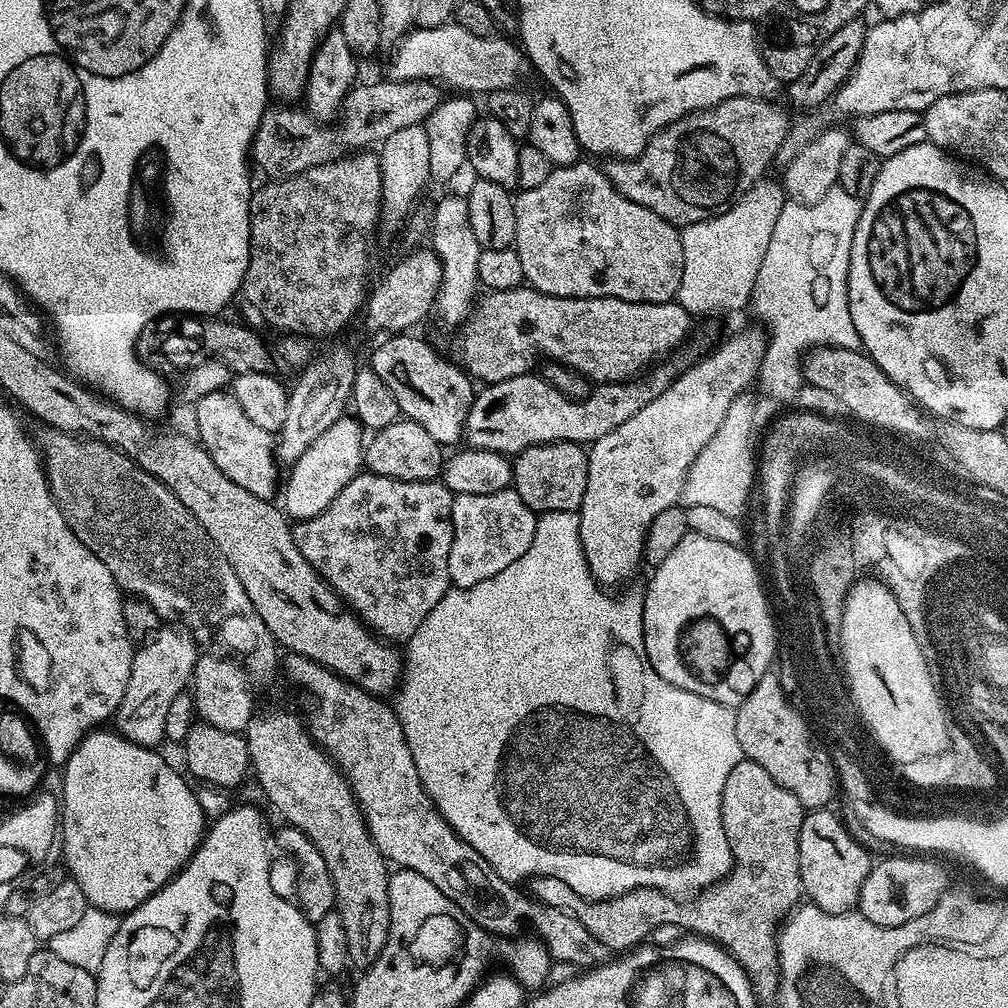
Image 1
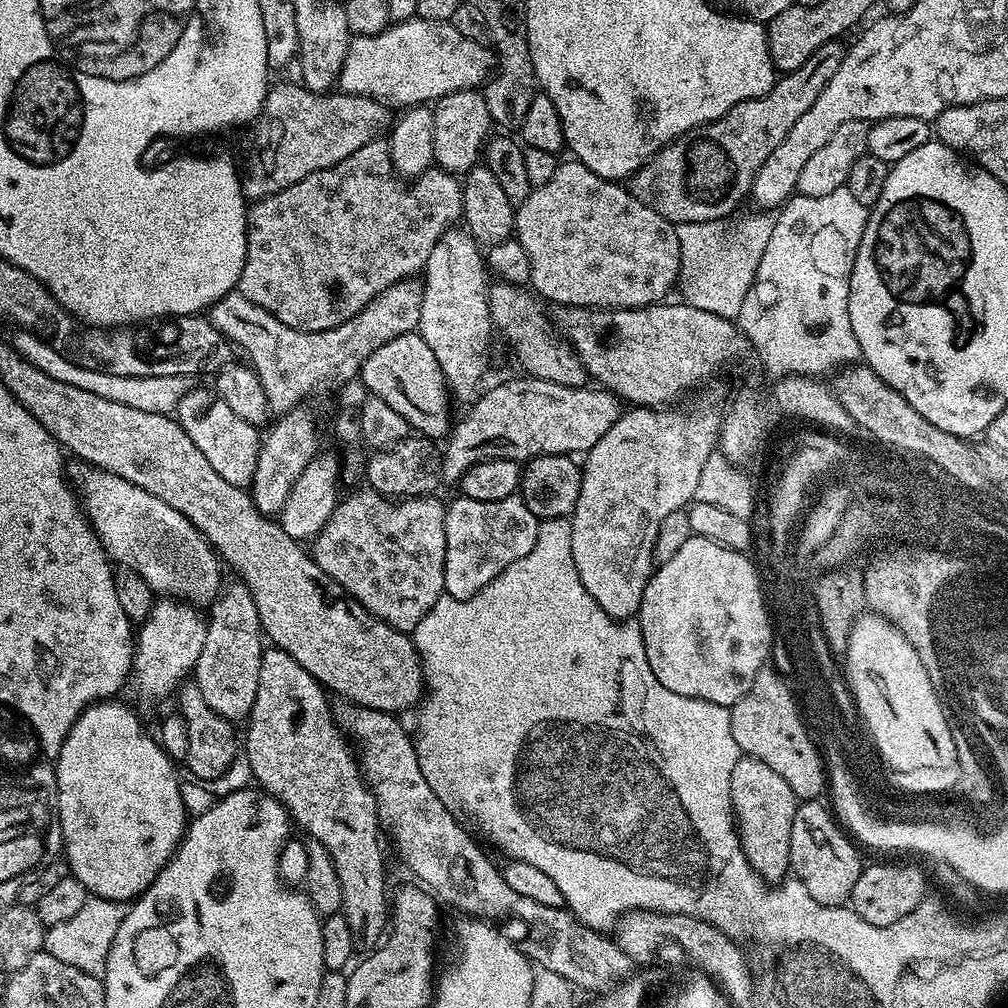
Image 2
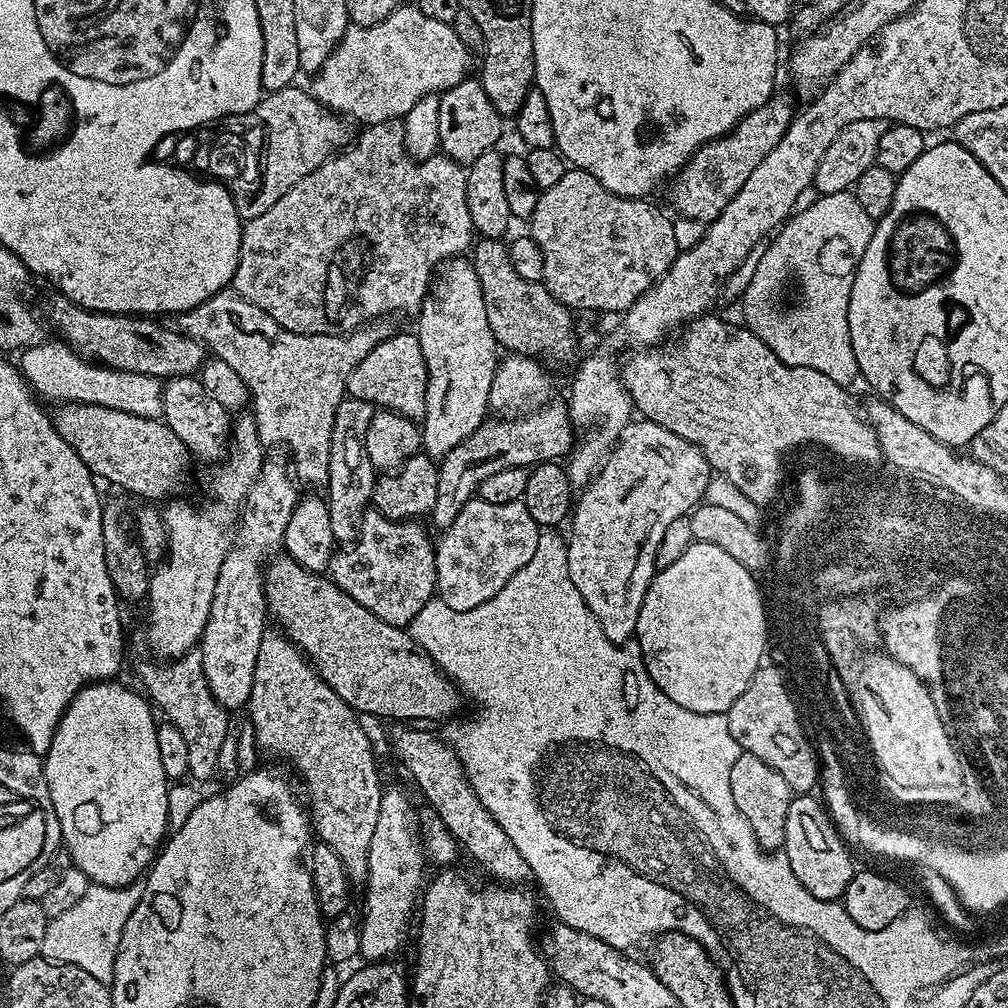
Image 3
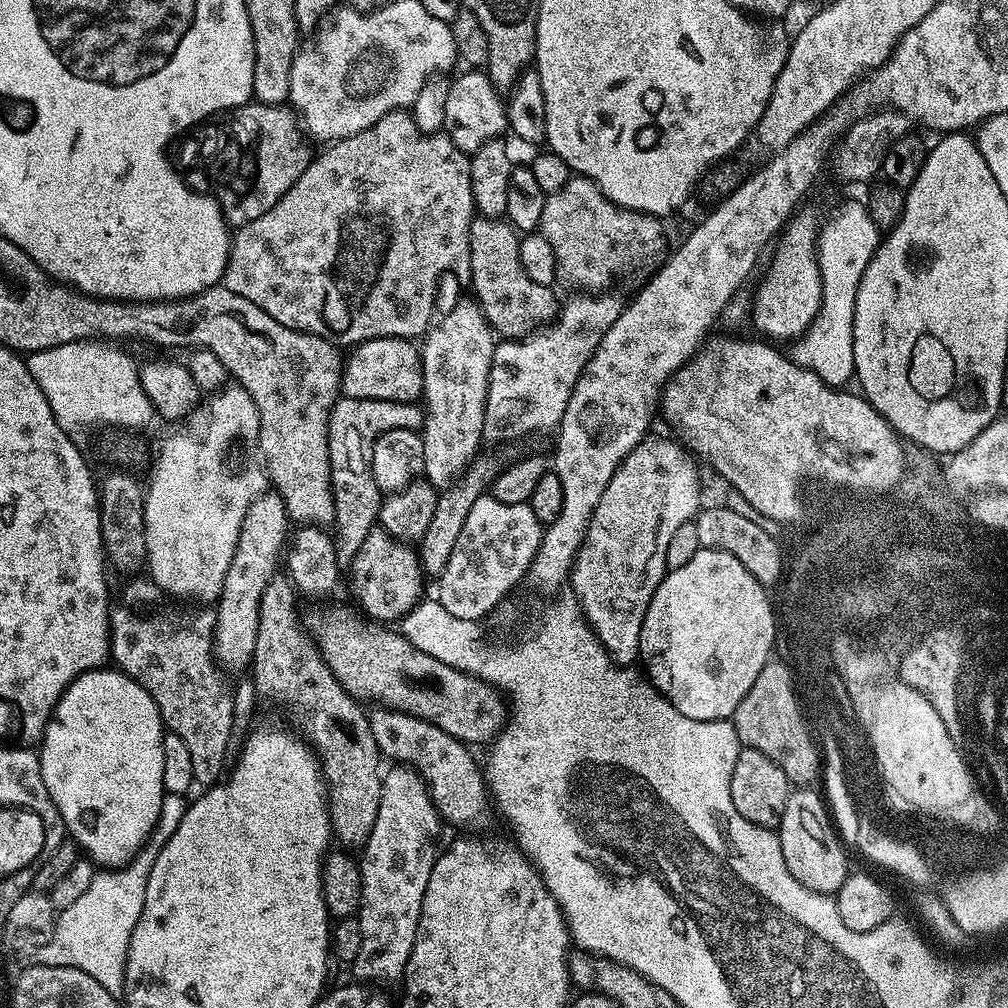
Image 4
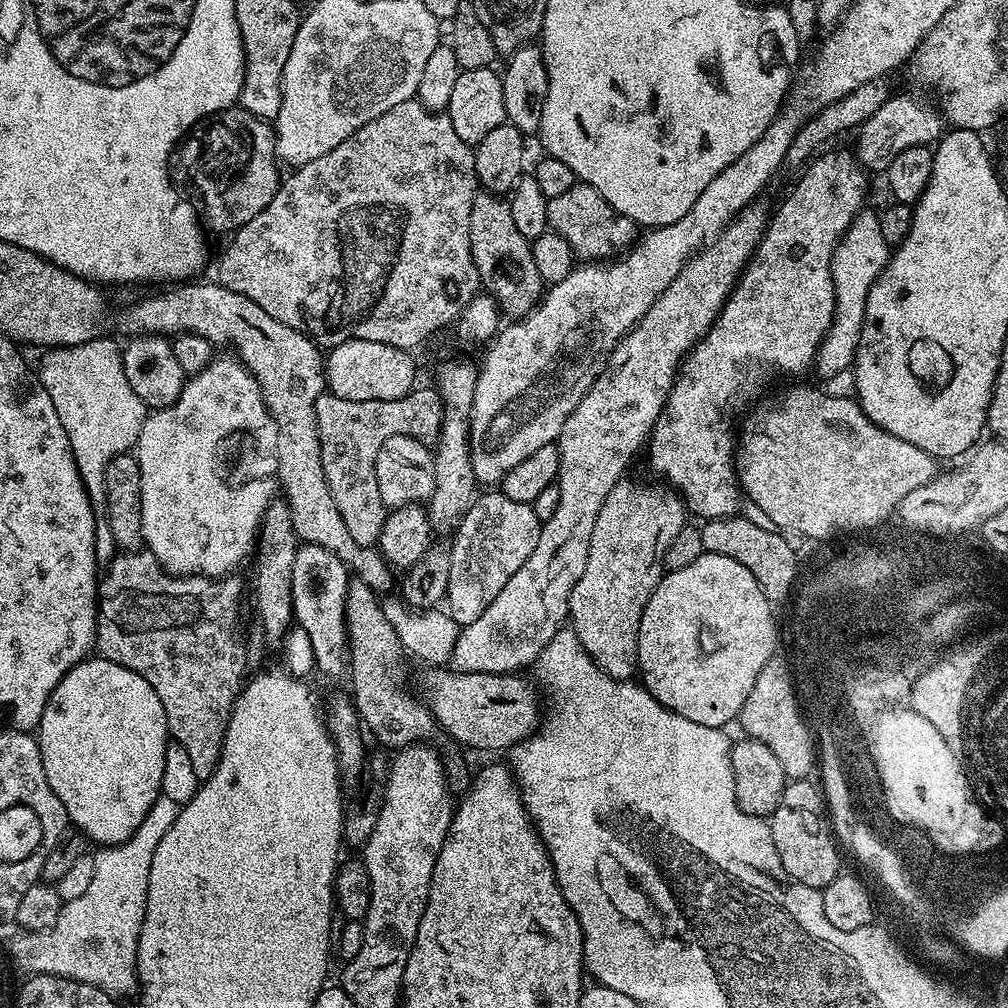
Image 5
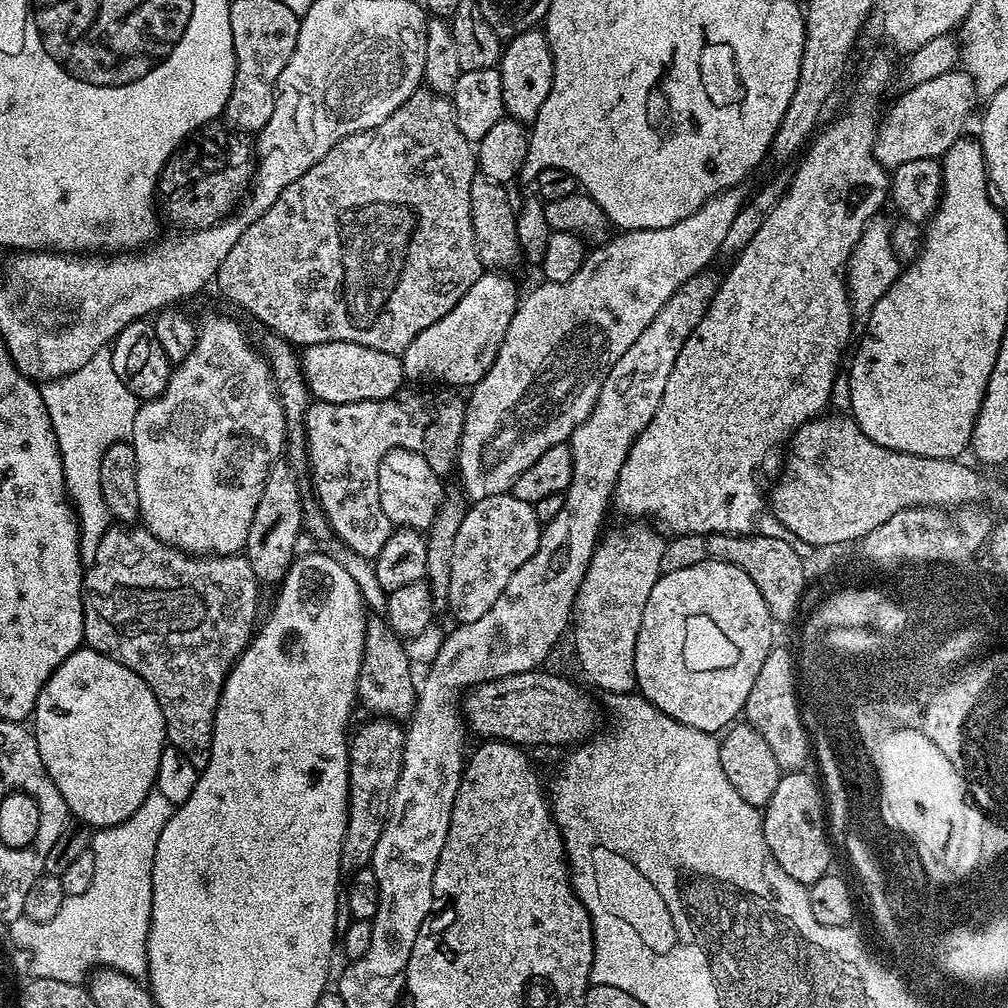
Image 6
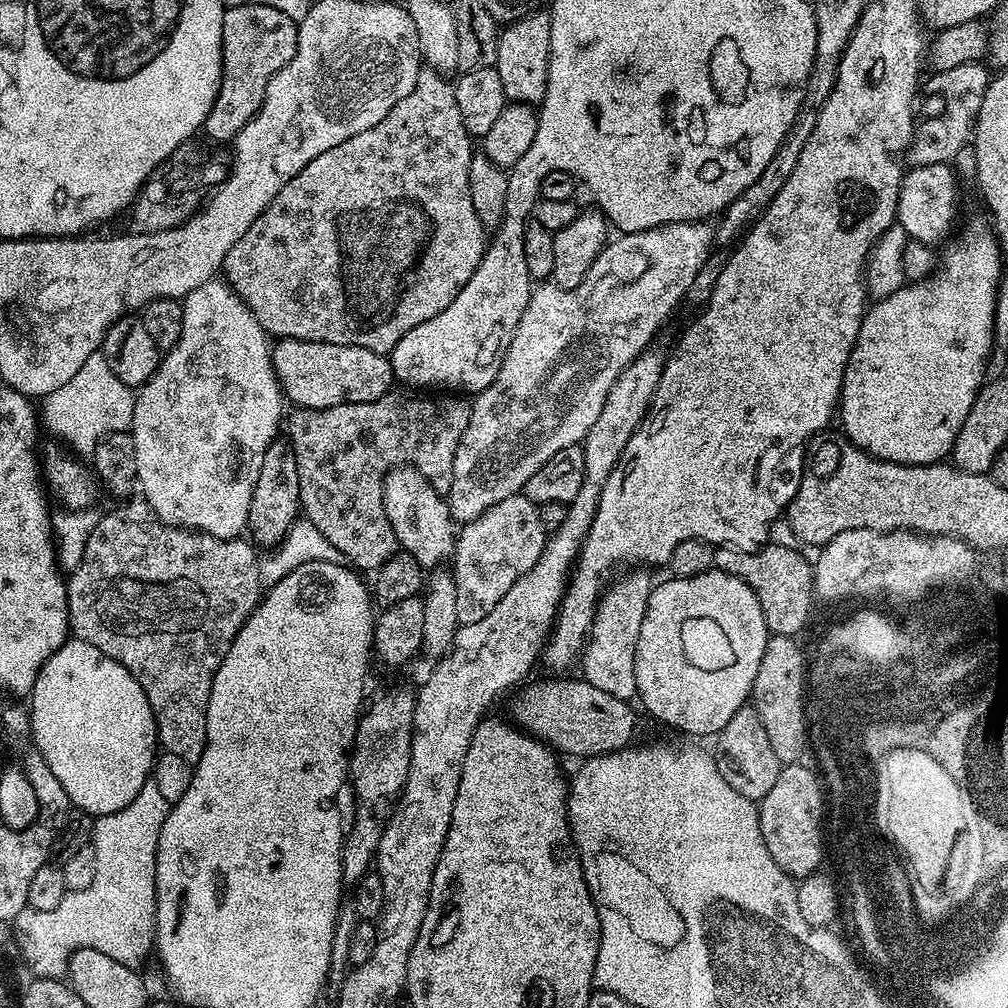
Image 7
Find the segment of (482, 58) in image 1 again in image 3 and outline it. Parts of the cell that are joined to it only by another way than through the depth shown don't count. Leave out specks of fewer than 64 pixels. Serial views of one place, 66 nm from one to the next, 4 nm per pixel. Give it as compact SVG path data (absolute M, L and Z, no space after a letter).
M401 6L392 11L390 18L382 18L382 22L374 26L350 26L330 58L326 58L326 62L311 77L310 91L317 102L330 112L353 121L361 120L364 126L377 124L383 120L403 118L418 98L445 92L447 88L458 86L458 82L469 79L468 67L472 60L468 56L471 56L469 48L462 38L458 38L451 24L438 22L438 18L426 18L418 7Z

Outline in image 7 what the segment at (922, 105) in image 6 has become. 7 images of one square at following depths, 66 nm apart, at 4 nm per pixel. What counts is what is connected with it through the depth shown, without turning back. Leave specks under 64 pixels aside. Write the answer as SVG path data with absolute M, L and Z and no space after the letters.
M984 62L954 66L954 70L938 72L927 77L926 88L929 93L942 94L943 115L921 119L917 123L912 137L912 147L907 149L908 164L918 167L931 164L947 164L955 161L956 155L969 147L976 131L978 110L982 106L982 98L988 89L990 79L989 65Z

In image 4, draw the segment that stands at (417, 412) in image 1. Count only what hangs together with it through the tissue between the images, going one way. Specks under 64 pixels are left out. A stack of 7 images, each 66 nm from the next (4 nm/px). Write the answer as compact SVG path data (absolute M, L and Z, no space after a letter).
M379 336L363 340L347 353L342 364L340 386L344 396L355 400L389 400L416 402L424 395L424 375L420 348L411 340L397 336Z

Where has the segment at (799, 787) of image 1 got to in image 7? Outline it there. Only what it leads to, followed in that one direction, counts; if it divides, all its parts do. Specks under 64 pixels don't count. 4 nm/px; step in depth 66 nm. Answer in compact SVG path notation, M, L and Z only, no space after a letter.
M769 635L766 654L762 654L762 662L758 665L758 674L754 678L750 704L756 709L758 718L762 718L762 727L766 729L766 734L770 737L770 746L774 754L778 754L781 765L797 763L803 757L800 755L804 752L804 744L806 748L810 740L803 677L799 639Z

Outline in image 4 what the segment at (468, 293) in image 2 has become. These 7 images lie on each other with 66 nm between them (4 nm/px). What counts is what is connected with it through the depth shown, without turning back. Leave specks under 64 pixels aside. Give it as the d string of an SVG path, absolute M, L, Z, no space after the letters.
M467 299L458 301L433 323L420 348L424 375L422 402L426 407L422 429L423 475L437 490L449 488L464 475L464 469L481 451L484 440L488 379L498 340L479 303Z

